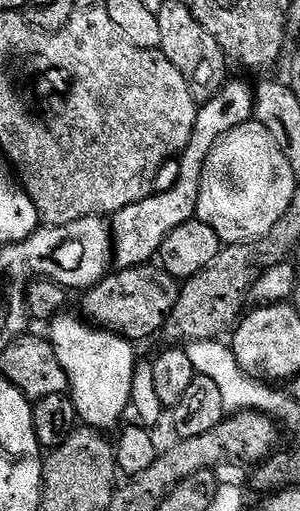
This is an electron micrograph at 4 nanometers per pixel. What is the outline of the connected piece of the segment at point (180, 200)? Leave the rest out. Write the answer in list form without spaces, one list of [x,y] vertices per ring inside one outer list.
[[[230,79],[215,94],[215,98],[204,101],[197,109],[195,130],[191,130],[191,142],[182,150],[179,157],[181,169],[179,182],[166,192],[154,192],[145,200],[131,202],[131,206],[123,206],[111,218],[113,229],[113,264],[117,268],[134,268],[140,264],[148,264],[160,253],[167,234],[175,230],[175,226],[183,226],[183,222],[194,219],[199,206],[199,190],[203,182],[203,170],[207,166],[207,158],[211,150],[235,126],[254,119],[253,114],[254,89],[249,88],[241,80]]]

